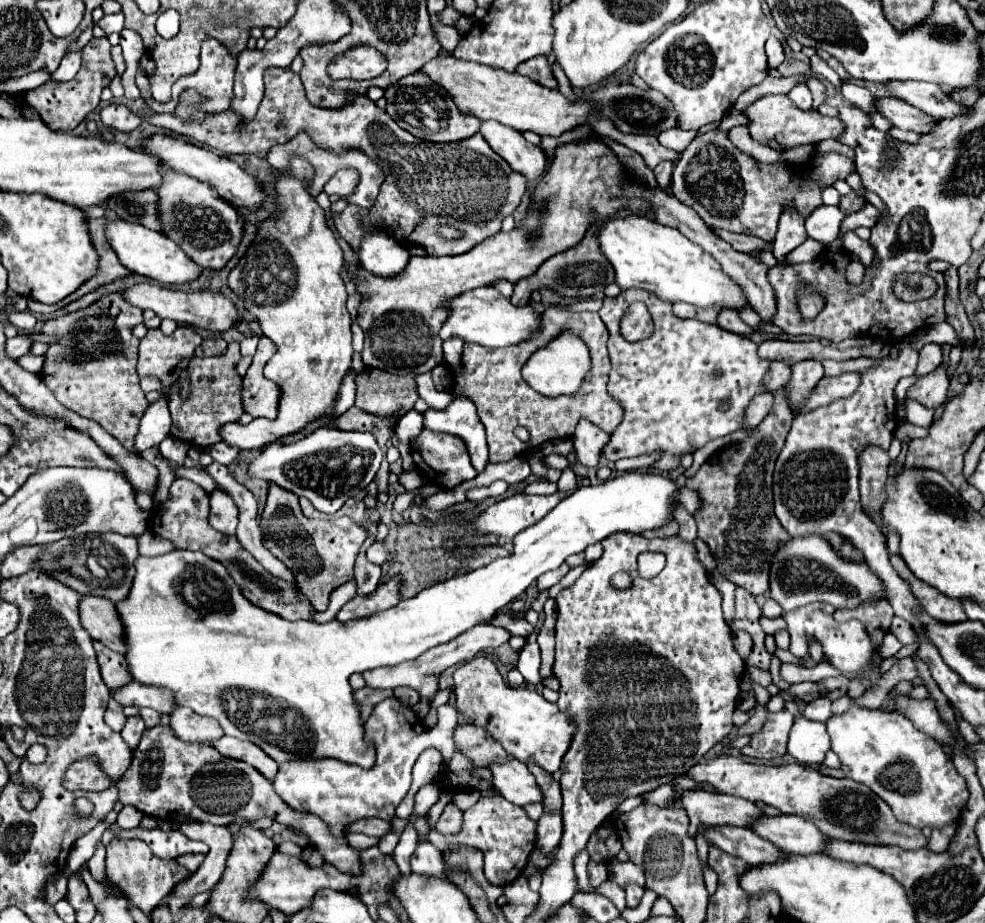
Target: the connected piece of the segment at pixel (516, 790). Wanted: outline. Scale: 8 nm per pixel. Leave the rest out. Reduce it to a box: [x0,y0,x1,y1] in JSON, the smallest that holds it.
[489,760,541,804]

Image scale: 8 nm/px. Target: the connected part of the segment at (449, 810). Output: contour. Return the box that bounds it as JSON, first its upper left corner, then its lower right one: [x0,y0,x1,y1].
[435,802,463,834]

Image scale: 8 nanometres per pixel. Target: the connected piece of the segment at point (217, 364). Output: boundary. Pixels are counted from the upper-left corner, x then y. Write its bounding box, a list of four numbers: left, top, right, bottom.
[169,342,245,448]

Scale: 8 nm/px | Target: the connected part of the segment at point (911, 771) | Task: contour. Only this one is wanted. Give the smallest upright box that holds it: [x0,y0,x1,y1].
[827,700,969,830]

